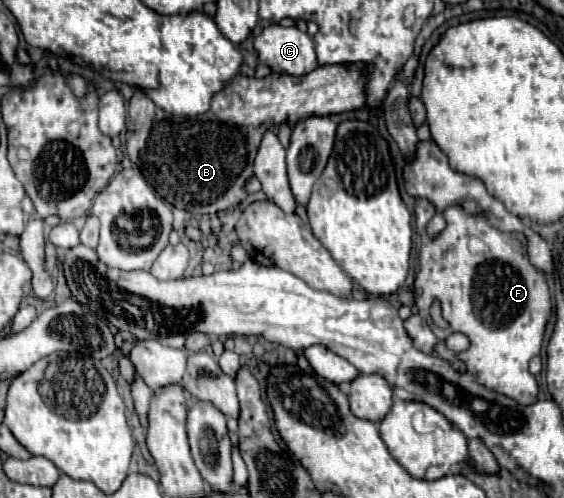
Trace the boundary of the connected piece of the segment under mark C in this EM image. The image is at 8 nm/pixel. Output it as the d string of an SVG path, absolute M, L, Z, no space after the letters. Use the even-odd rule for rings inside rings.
M270 24L254 38L254 48L260 62L270 66L272 72L304 76L318 68L314 42L298 28Z

